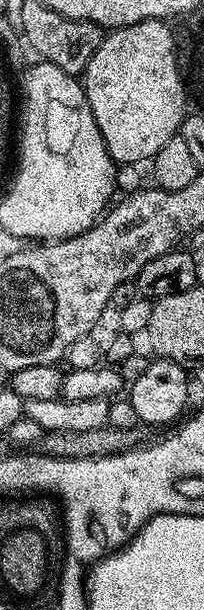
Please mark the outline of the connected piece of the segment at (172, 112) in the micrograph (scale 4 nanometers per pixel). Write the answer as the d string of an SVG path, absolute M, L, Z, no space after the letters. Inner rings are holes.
M160 19L155 21L139 21L121 29L113 29L105 36L104 42L98 47L98 51L94 51L94 59L90 59L90 63L84 69L82 74L84 94L90 103L90 111L94 115L94 123L98 123L98 131L106 143L106 151L112 156L112 160L116 162L117 166L136 165L139 161L144 161L144 163L151 162L156 153L162 151L162 147L166 147L166 143L170 138L177 136L180 132L180 125L184 122L186 116L186 106L184 98L180 95L182 87L176 82L176 69L170 68L170 49L173 48L174 44L171 39L171 33L171 28Z

